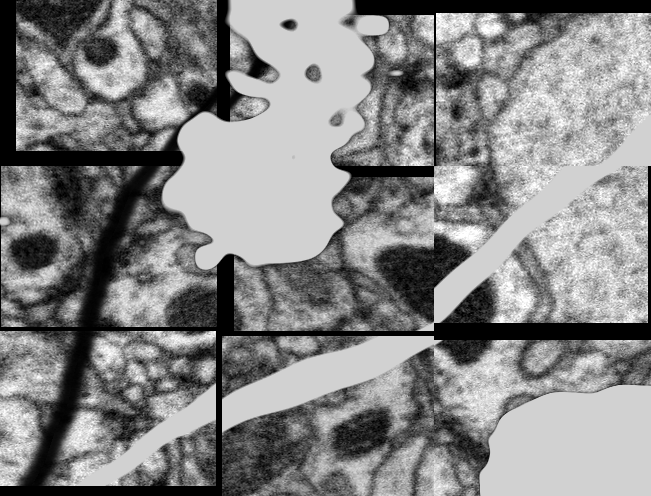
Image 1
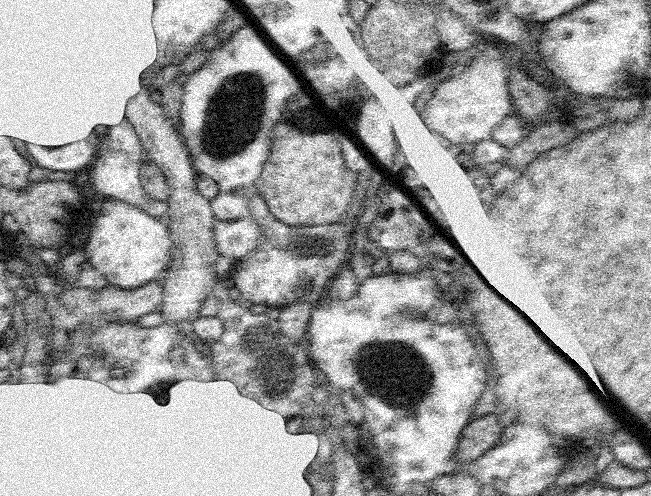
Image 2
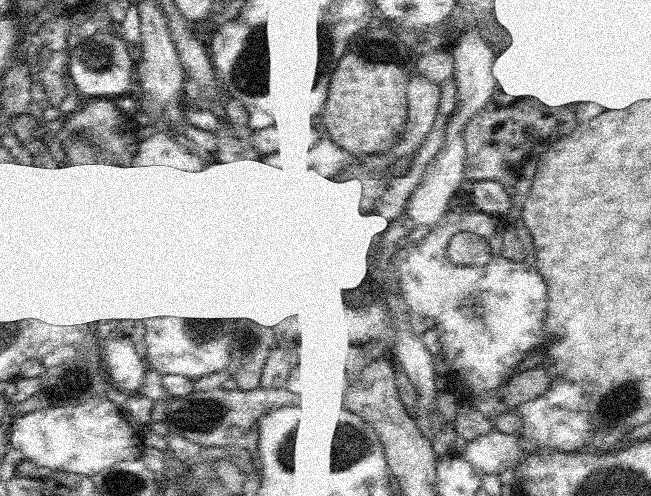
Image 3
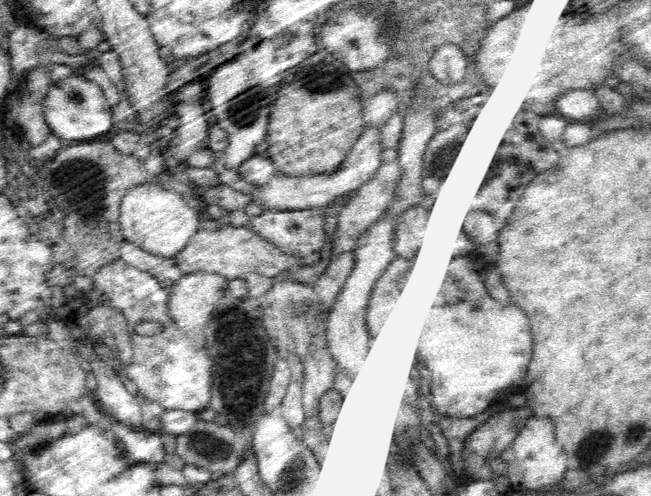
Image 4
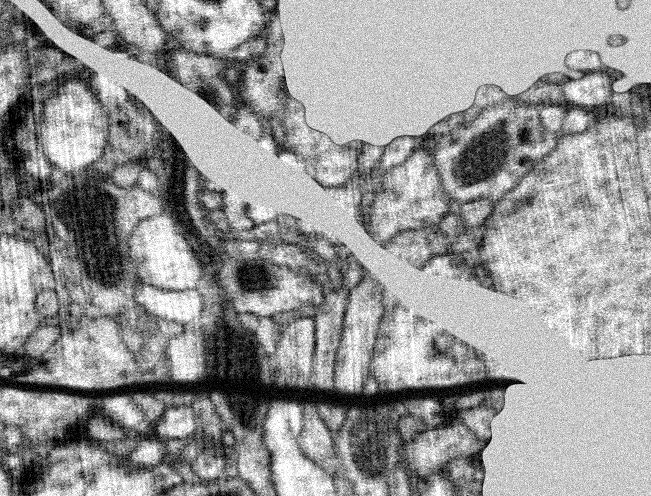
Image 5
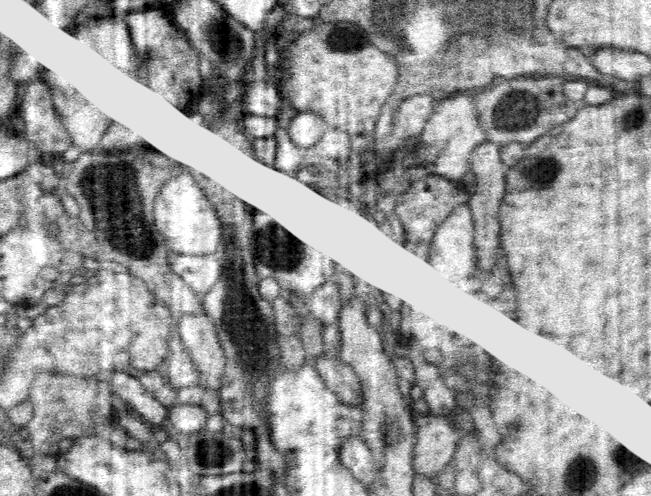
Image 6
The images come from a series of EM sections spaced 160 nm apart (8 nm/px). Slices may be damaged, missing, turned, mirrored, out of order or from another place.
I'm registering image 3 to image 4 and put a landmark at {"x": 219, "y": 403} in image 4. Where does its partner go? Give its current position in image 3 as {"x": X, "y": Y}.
{"x": 222, "y": 371}

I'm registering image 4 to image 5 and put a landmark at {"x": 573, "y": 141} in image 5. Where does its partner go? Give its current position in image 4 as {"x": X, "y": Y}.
{"x": 581, "y": 158}

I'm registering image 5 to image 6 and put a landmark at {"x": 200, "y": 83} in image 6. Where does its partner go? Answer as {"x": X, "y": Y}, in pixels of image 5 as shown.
{"x": 156, "y": 156}

